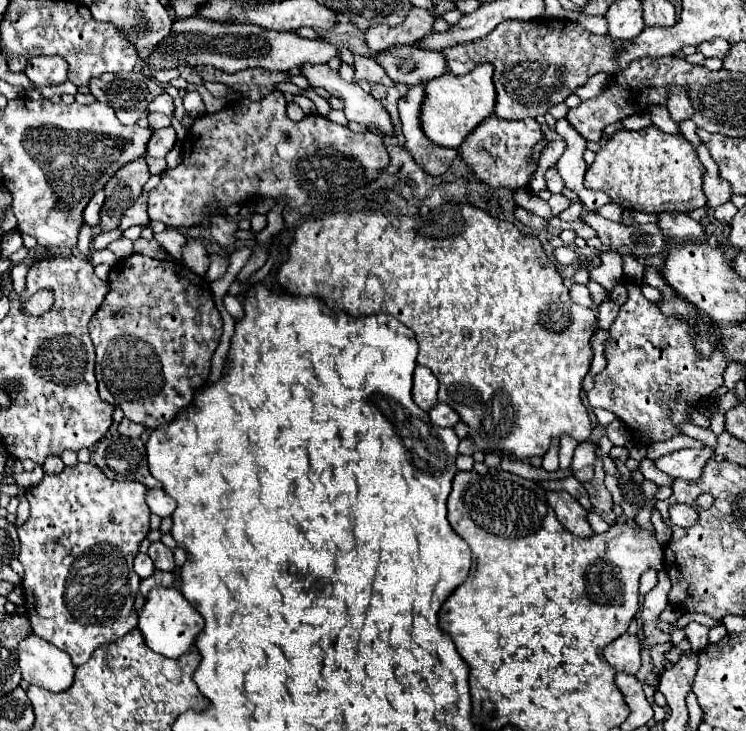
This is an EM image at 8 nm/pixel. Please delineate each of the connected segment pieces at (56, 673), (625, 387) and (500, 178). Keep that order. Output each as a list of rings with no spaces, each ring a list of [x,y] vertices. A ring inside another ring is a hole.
[[[34,633],[20,643],[18,665],[24,681],[56,693],[66,691],[72,685],[76,673],[68,653],[60,651]]]
[[[624,281],[624,285],[626,285],[626,289],[628,289],[628,299],[626,299],[626,303],[620,307],[620,313],[618,313],[614,325],[610,327],[610,341],[606,343],[606,361],[608,361],[608,365],[606,365],[604,371],[600,371],[600,373],[594,377],[594,387],[586,393],[586,397],[588,397],[588,403],[590,403],[592,407],[604,407],[604,409],[612,411],[612,413],[630,429],[630,433],[632,433],[634,437],[640,437],[640,439],[644,439],[646,443],[668,441],[668,439],[672,439],[672,437],[676,437],[676,435],[682,435],[682,431],[680,431],[678,427],[684,425],[684,423],[690,423],[690,413],[698,409],[698,403],[700,403],[702,397],[712,397],[712,399],[716,399],[716,397],[714,397],[714,391],[724,385],[722,373],[724,373],[728,361],[726,361],[726,357],[724,357],[724,353],[722,353],[720,349],[716,349],[710,357],[698,357],[698,349],[696,349],[696,345],[692,345],[694,341],[698,341],[698,333],[694,333],[694,327],[692,327],[688,321],[678,321],[678,317],[666,317],[666,315],[658,309],[658,303],[652,303],[652,301],[648,301],[648,299],[642,295],[642,285],[638,285],[638,283],[634,283],[634,281]]]
[[[490,115],[462,141],[458,153],[476,181],[492,189],[502,187],[502,189],[516,191],[528,187],[532,173],[538,169],[538,163],[534,159],[536,153],[534,147],[540,141],[544,141],[544,133],[542,133],[542,125],[536,119],[502,121]]]

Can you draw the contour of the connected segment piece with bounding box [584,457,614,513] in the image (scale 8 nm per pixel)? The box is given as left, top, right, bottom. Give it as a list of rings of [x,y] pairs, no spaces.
[[[600,457],[594,463],[594,479],[584,483],[584,487],[586,487],[588,497],[590,497],[590,501],[598,513],[612,513],[614,501],[612,501],[610,491],[604,487],[604,469],[602,469]]]

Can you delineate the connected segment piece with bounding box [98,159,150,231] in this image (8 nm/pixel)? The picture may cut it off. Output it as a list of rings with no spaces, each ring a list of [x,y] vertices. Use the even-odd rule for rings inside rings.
[[[136,159],[124,165],[104,187],[106,201],[100,213],[100,231],[112,231],[120,227],[124,211],[140,197],[144,183],[150,179],[150,171],[144,159]]]

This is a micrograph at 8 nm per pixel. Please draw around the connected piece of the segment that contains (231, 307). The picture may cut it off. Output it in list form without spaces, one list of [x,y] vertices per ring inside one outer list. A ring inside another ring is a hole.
[[[224,295],[224,305],[230,311],[230,315],[234,315],[236,321],[244,319],[244,307],[242,307],[242,303],[234,295]]]

